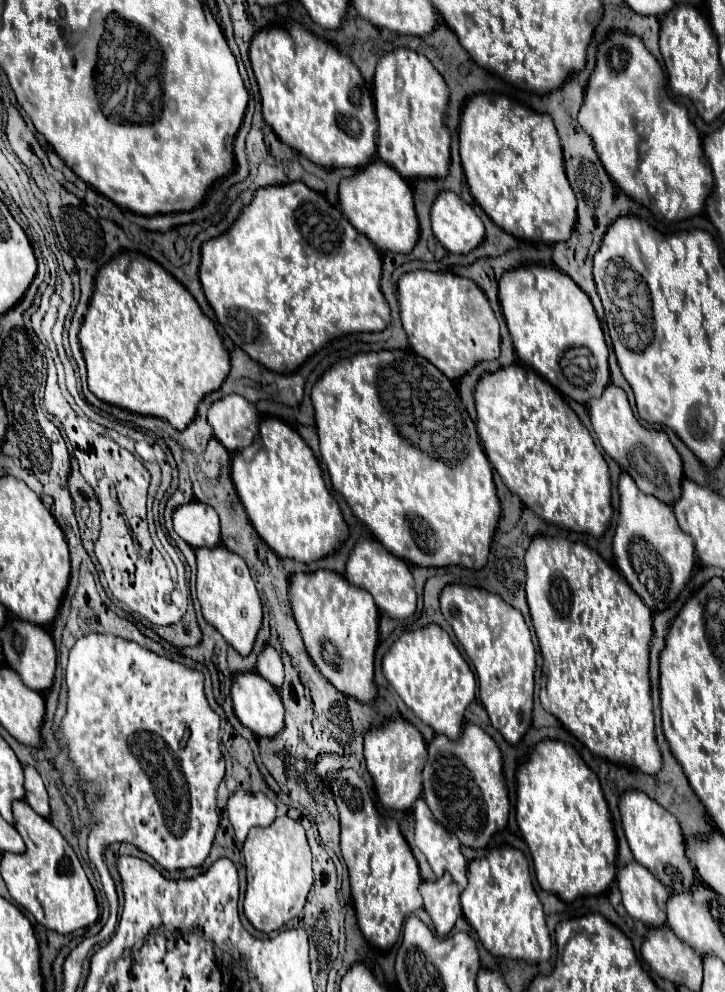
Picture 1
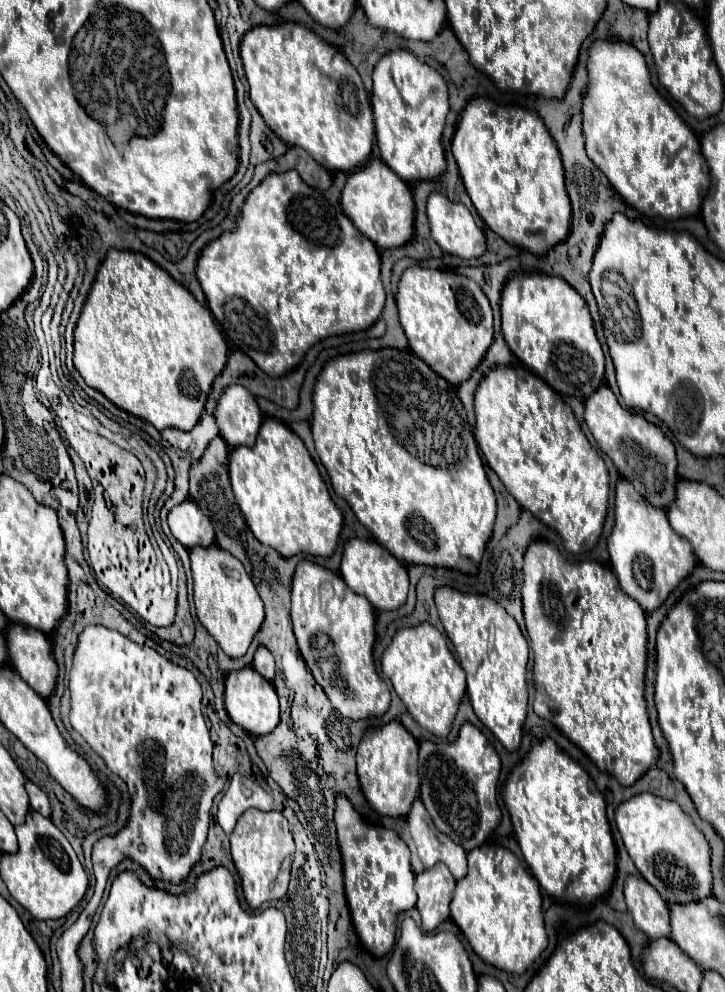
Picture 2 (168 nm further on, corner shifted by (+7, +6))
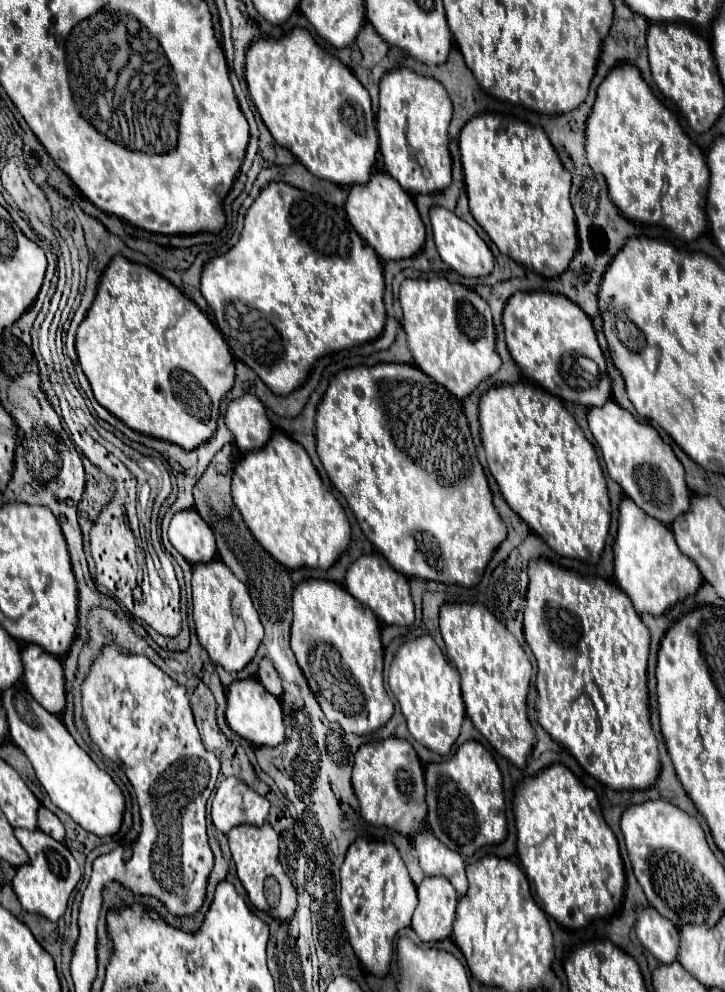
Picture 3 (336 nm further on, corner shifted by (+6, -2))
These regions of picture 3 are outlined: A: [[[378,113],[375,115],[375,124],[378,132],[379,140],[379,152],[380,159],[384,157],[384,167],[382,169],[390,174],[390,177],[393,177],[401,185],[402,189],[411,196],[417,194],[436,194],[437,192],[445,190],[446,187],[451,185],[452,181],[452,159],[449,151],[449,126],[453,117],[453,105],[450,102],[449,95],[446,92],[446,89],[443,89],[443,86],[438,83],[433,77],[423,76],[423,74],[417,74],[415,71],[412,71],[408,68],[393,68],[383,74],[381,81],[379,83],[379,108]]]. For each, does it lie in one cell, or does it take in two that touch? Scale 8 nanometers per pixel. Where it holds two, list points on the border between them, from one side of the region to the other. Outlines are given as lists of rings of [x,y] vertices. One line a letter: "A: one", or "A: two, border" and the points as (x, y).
A: one

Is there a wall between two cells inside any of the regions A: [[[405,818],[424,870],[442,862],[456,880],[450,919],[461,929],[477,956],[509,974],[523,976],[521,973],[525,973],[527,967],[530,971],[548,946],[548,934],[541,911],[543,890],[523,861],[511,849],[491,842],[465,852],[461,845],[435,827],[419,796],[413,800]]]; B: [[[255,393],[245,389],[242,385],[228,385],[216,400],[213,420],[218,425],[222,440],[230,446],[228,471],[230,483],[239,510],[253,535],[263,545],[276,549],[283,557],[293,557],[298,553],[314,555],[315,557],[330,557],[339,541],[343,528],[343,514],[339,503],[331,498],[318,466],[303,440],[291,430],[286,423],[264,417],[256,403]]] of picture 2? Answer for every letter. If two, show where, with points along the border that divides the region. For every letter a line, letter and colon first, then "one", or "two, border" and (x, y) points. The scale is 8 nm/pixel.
A: two, border (468, 852), (466, 855), (467, 871), (463, 877), (456, 880)
B: two, border (264, 417), (256, 438), (251, 445), (237, 445), (231, 449)

